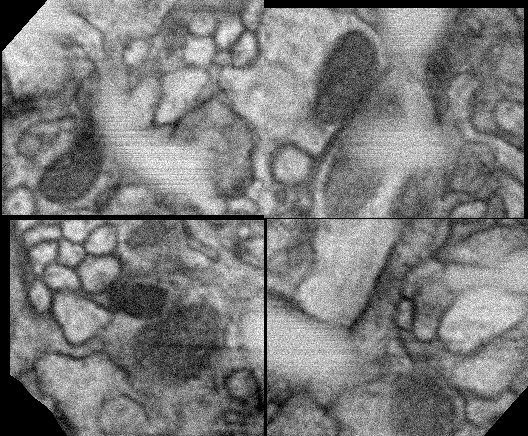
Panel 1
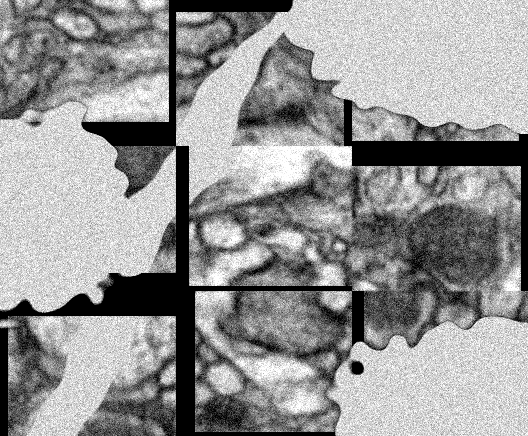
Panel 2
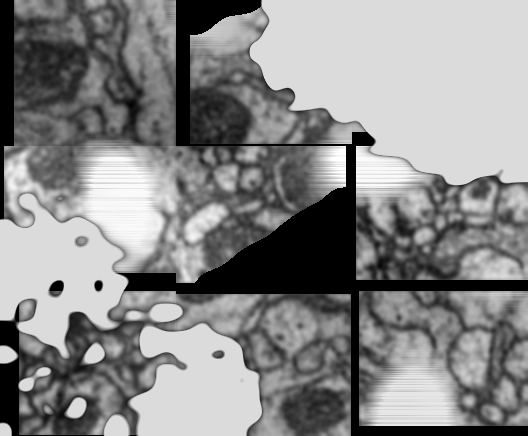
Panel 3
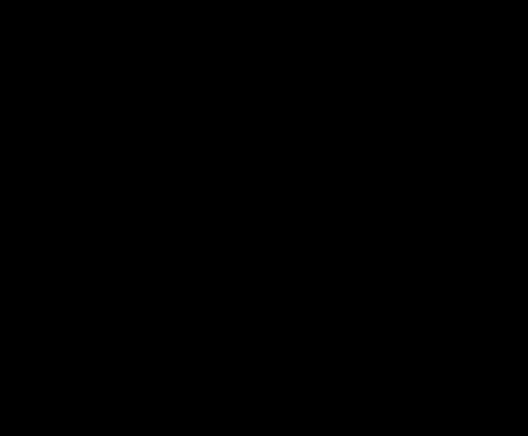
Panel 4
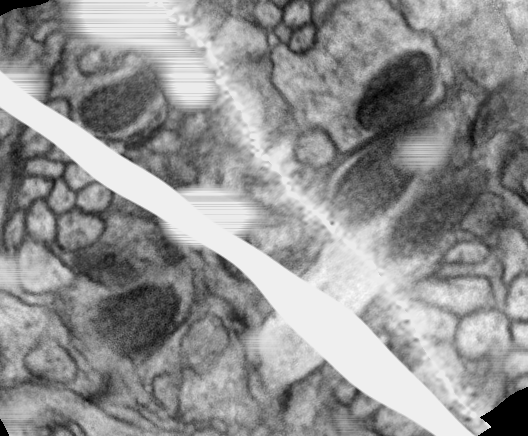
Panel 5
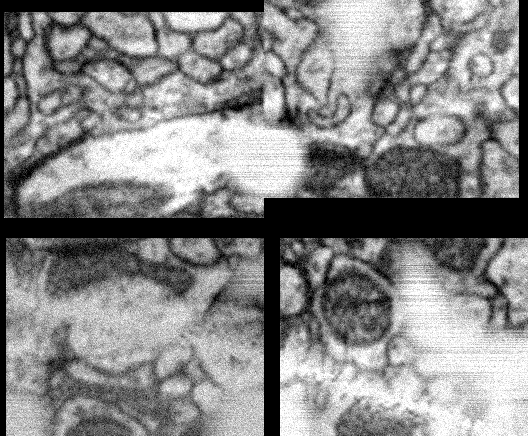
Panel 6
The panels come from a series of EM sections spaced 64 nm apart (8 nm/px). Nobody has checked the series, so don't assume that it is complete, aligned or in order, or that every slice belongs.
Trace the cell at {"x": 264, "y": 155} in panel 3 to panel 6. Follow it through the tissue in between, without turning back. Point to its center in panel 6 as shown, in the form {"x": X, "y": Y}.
{"x": 177, "y": 387}

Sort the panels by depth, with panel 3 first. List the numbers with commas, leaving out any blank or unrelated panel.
3, 5, 1, 2, 6

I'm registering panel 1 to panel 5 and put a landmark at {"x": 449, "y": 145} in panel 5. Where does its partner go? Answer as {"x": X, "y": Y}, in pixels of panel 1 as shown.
{"x": 412, "y": 110}

